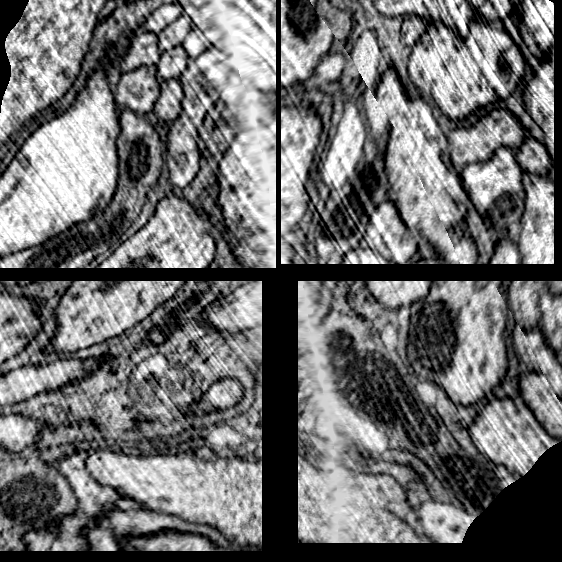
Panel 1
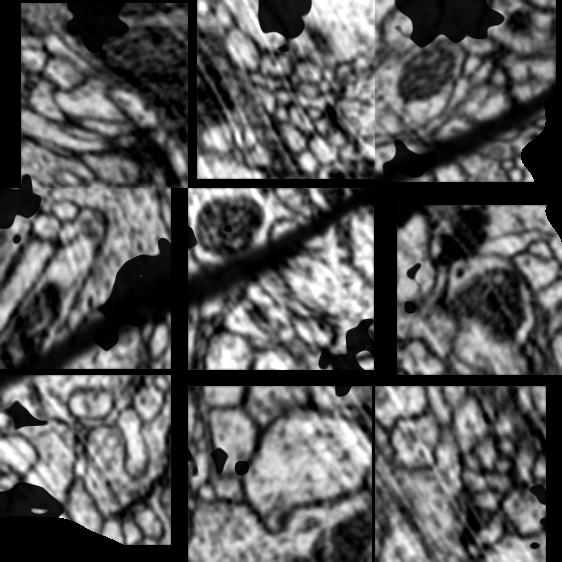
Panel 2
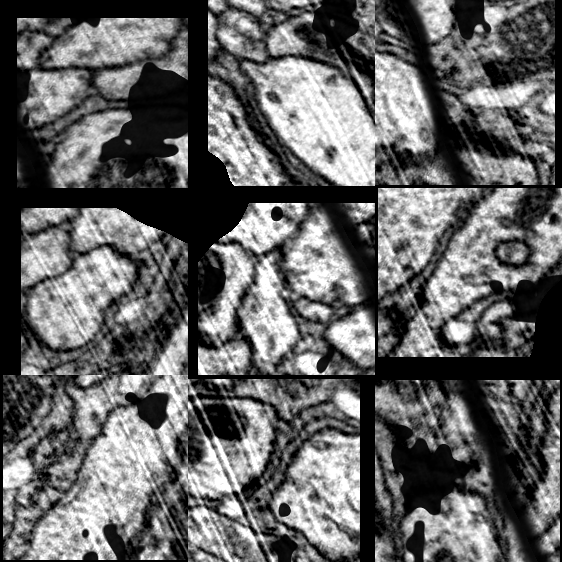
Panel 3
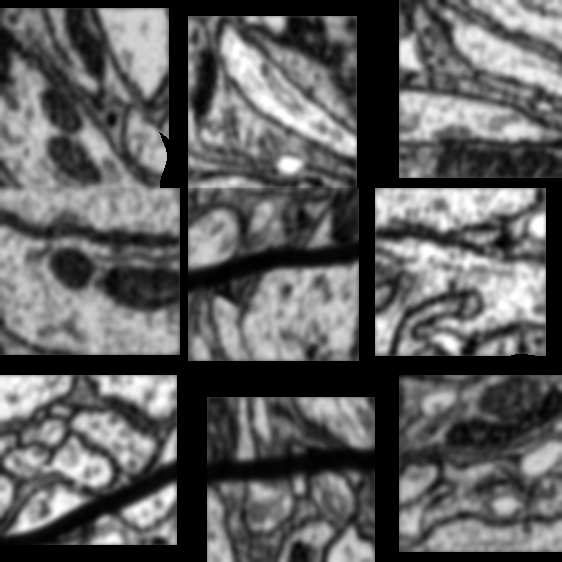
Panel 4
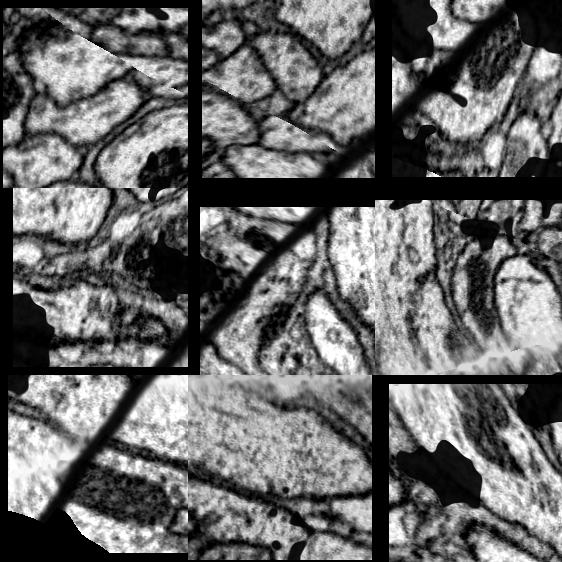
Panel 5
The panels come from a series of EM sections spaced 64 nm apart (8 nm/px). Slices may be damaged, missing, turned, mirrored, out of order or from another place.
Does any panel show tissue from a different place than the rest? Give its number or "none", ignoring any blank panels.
2

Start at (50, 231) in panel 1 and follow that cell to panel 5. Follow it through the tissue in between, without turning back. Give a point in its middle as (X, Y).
(527, 304)

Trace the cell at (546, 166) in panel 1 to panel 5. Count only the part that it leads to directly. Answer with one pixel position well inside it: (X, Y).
(226, 38)

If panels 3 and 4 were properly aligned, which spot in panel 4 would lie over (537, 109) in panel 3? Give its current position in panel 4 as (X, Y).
(556, 451)

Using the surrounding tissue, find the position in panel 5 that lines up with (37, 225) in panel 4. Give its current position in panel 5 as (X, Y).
(74, 435)

